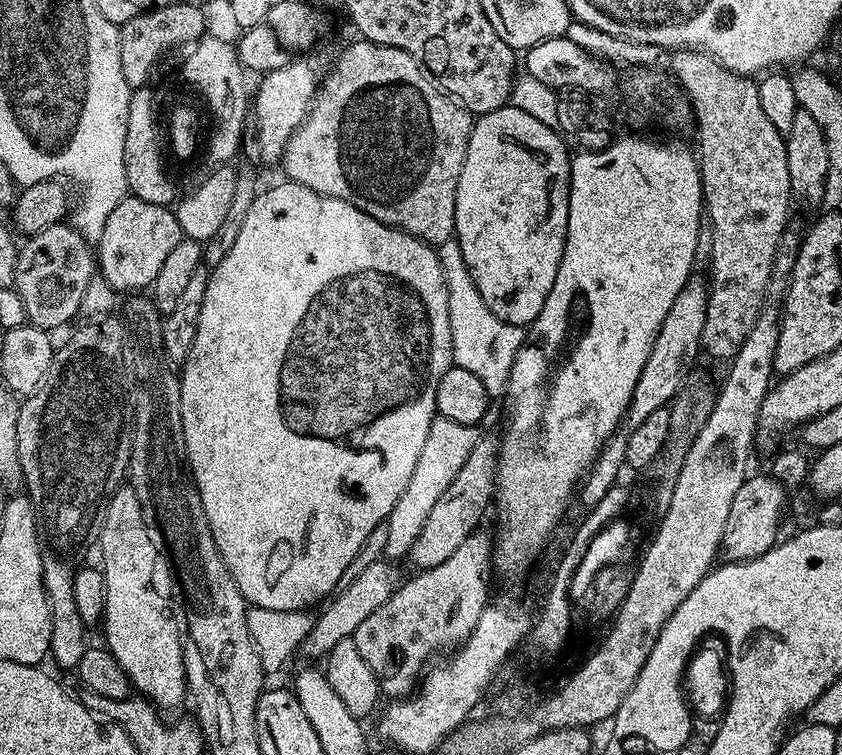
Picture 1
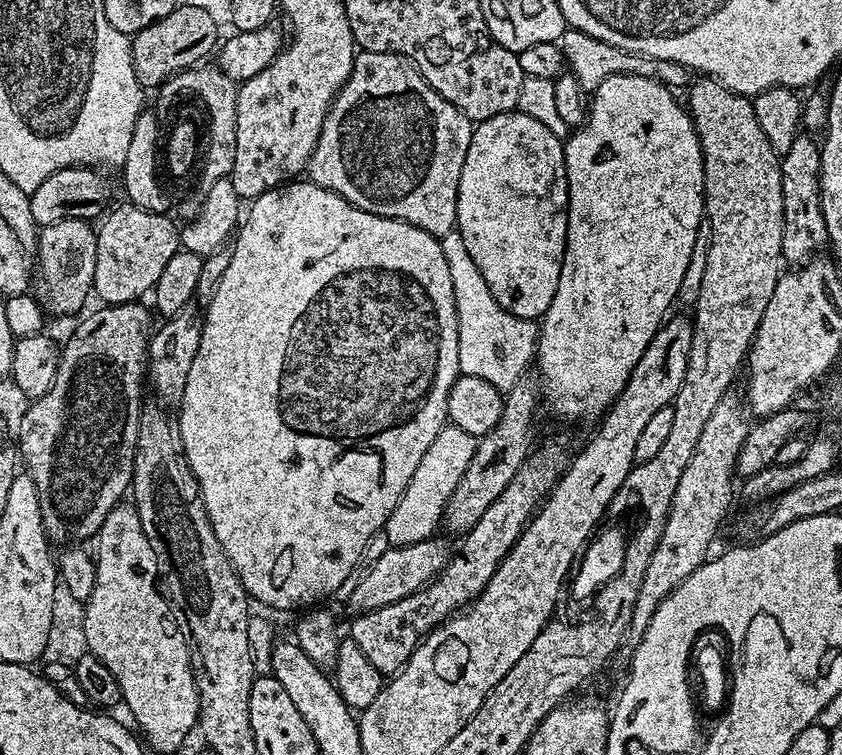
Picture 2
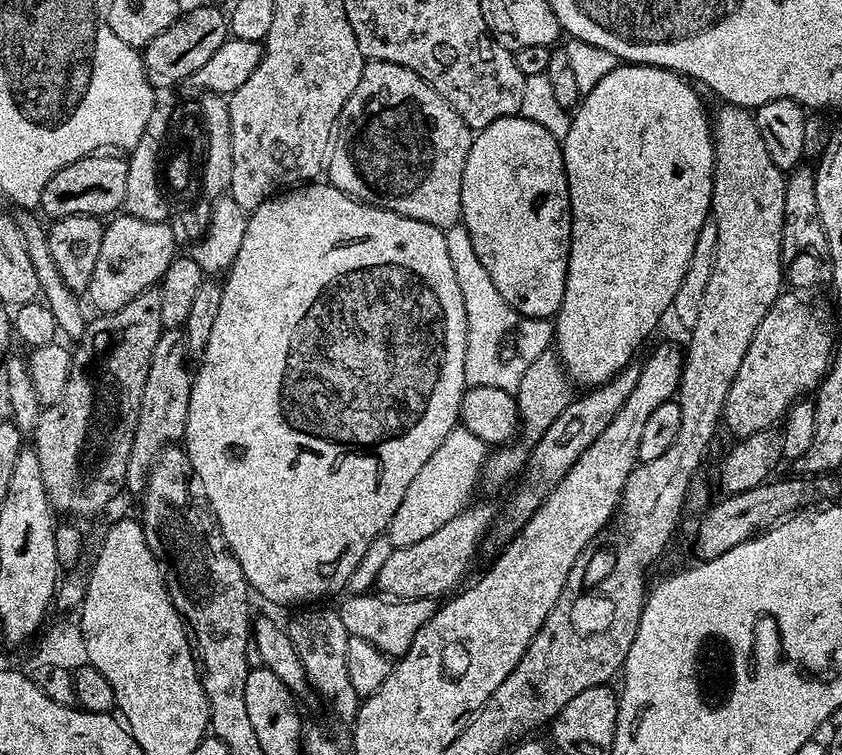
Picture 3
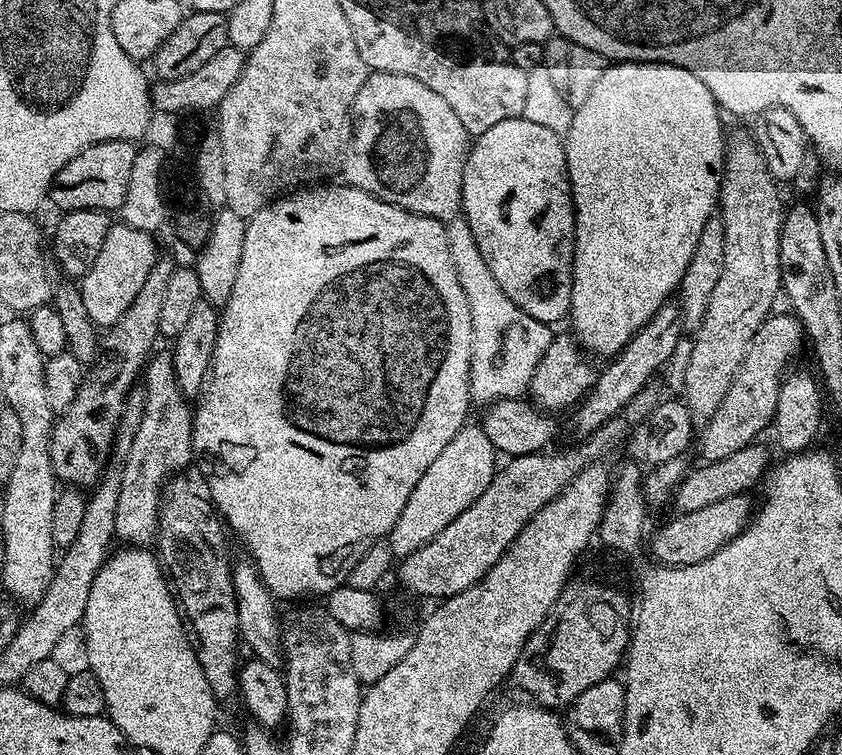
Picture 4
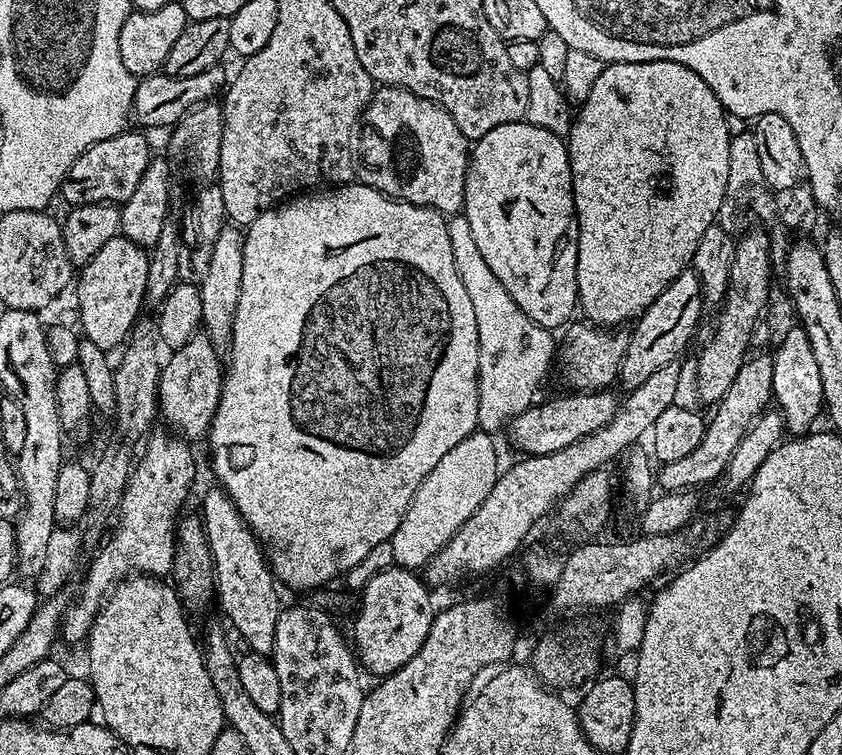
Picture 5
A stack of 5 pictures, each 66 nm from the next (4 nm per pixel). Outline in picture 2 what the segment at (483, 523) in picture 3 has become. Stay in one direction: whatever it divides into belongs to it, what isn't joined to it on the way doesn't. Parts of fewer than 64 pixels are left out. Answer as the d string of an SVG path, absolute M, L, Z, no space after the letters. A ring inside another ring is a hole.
M440 538L414 542L414 546L401 548L385 547L385 552L369 566L363 569L364 577L351 585L352 593L348 596L348 608L352 614L373 612L382 606L390 606L394 602L402 602L410 594L420 592L427 584L439 577L450 559L450 548Z

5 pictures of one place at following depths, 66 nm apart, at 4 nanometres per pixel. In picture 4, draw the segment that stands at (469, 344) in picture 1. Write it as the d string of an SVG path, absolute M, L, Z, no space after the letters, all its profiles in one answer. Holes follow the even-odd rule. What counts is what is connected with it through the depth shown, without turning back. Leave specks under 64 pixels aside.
M457 218L447 221L446 243L450 245L450 259L454 262L454 274L458 274L458 283L466 293L466 302L470 302L470 322L472 323L472 345L470 346L470 378L468 386L470 396L480 406L493 404L495 400L518 400L528 392L530 378L534 376L534 366L542 362L542 354L546 354L546 346L550 346L554 332L551 327L526 314L510 298L506 298L506 290L498 286L494 274L490 274L490 266L486 266L486 258L482 258L482 250L478 250L478 242L474 242L474 233L470 231L467 220Z

